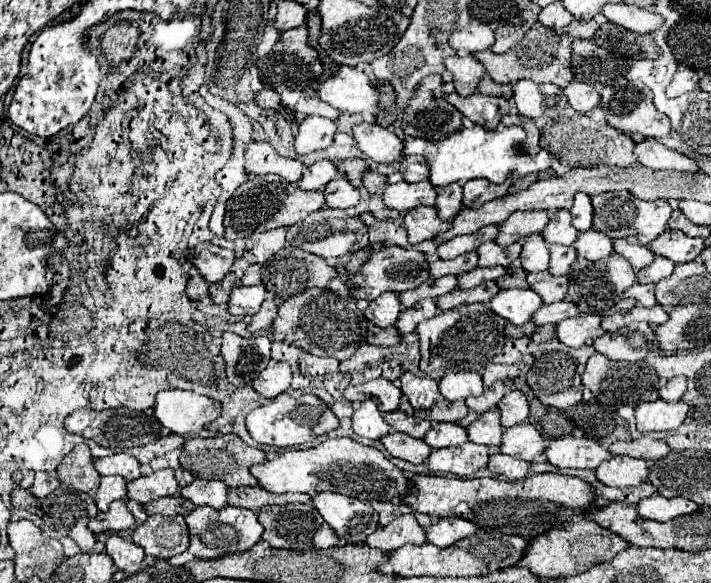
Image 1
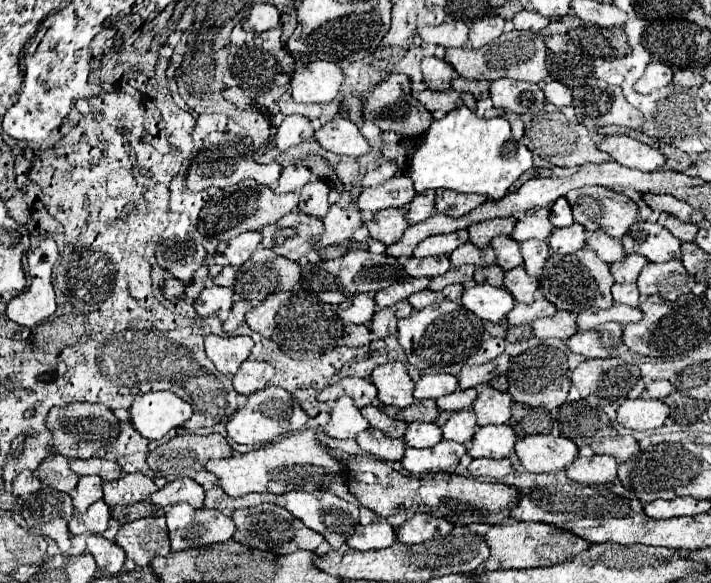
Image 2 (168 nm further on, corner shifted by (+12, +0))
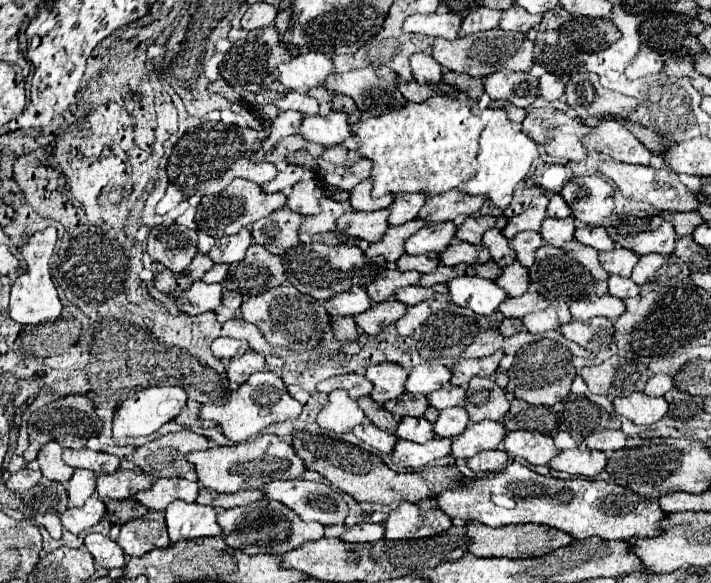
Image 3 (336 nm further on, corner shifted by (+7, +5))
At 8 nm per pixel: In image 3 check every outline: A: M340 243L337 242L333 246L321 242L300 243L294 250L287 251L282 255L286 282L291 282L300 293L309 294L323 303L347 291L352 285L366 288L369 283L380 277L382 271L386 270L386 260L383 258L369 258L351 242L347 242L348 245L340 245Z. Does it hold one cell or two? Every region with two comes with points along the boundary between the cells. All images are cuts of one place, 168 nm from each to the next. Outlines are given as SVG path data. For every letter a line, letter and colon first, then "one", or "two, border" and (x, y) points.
A: one

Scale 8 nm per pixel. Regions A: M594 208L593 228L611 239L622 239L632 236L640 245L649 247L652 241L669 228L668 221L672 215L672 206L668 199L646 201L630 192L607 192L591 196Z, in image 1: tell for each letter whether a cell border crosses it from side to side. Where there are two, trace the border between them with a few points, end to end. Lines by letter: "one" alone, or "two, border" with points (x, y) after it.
A: one

